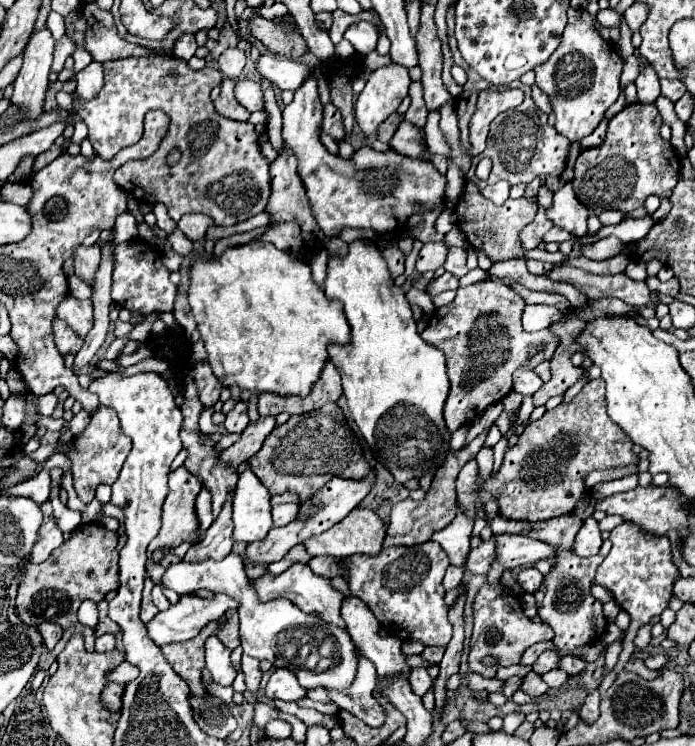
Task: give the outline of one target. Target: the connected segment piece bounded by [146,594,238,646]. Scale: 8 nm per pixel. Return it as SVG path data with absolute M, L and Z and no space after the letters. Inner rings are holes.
M194 594L182 596L178 604L156 614L156 618L146 624L148 634L158 646L190 640L208 622L218 620L230 608L238 608L238 602L226 594L214 594L212 598L200 598Z

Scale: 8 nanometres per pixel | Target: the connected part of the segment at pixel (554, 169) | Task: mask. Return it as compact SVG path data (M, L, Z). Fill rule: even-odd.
M515 80L513 84L514 88L520 88L526 94L526 98L518 108L506 110L498 118L492 120L488 146L486 146L482 156L474 158L472 168L466 174L466 178L478 186L496 184L498 180L506 180L506 182L510 182L510 186L528 184L538 174L548 174L548 176L560 178L560 174L566 168L566 156L568 156L572 142L568 138L562 138L562 134L558 134L552 126L548 126L548 116L536 108L536 104L530 96L530 86L522 86L520 80ZM482 158L492 160L492 172L490 172L490 178L486 182L478 180L474 174L474 168Z

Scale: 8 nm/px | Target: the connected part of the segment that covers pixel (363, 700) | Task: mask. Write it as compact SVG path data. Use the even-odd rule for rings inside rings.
M356 650L358 656L358 670L356 678L352 680L352 686L342 692L328 692L330 700L336 702L340 708L350 710L356 718L364 720L368 726L382 726L384 722L384 710L374 702L372 690L376 686L376 670L374 664Z

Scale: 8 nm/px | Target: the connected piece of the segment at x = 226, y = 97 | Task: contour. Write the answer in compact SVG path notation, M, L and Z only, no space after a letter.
M224 78L220 88L222 88L222 92L220 92L218 100L214 102L216 110L226 118L238 120L238 122L246 122L250 118L250 112L236 102L236 98L234 98L234 82Z

